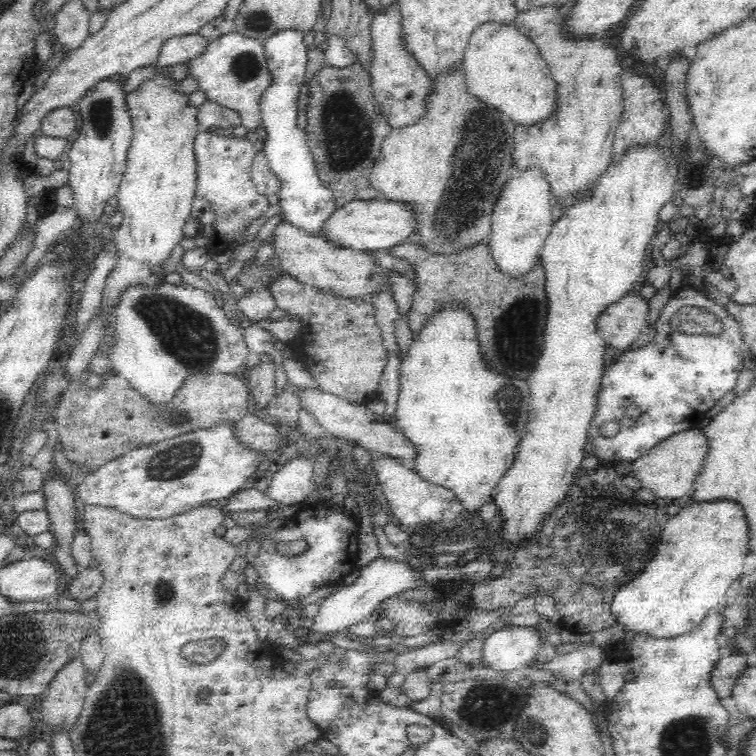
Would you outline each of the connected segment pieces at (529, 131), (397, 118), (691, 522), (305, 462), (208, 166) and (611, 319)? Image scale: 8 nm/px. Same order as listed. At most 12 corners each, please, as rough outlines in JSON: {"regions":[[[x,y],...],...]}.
{"regions":[[[561,4],[519,12],[555,82],[517,124],[514,168],[542,167],[562,208],[613,156],[622,64]],[[399,3],[371,12],[369,81],[390,128],[424,114],[431,78]],[[742,503],[662,527],[614,598],[618,626],[684,634],[724,603],[750,553]],[[309,456],[286,460],[266,494],[301,507],[314,490]],[[199,130],[191,216],[206,246],[236,246],[270,204],[246,137]],[[639,287],[610,303],[595,322],[606,346],[622,352],[648,326]]]}

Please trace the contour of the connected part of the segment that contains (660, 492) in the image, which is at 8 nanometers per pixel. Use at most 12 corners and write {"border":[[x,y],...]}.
{"border":[[698,427],[671,434],[630,466],[653,502],[693,496],[708,452]]}

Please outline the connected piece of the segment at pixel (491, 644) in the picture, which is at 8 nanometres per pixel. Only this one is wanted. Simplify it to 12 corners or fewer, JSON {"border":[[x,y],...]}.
{"border":[[536,626],[496,630],[483,663],[526,668],[545,642]]}

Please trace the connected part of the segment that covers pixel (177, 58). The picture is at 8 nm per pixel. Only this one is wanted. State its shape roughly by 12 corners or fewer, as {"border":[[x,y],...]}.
{"border":[[199,33],[170,38],[156,65],[191,62],[210,40]]}

